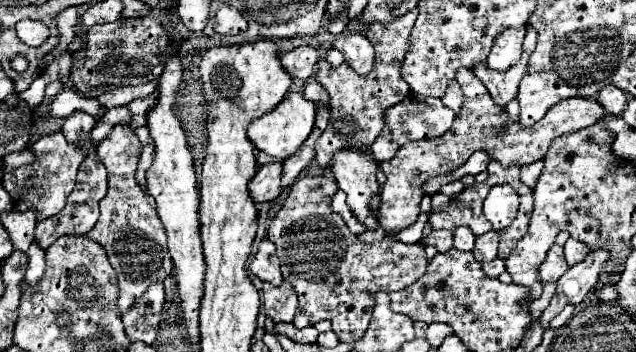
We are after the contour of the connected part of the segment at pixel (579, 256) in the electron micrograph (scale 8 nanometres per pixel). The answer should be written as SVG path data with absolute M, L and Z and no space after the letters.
M570 237L570 239L566 241L566 245L564 245L564 253L566 253L566 261L568 261L568 265L572 267L572 265L584 261L586 255L590 253L590 249L588 249L584 243L580 243L578 239L572 239L572 237Z

